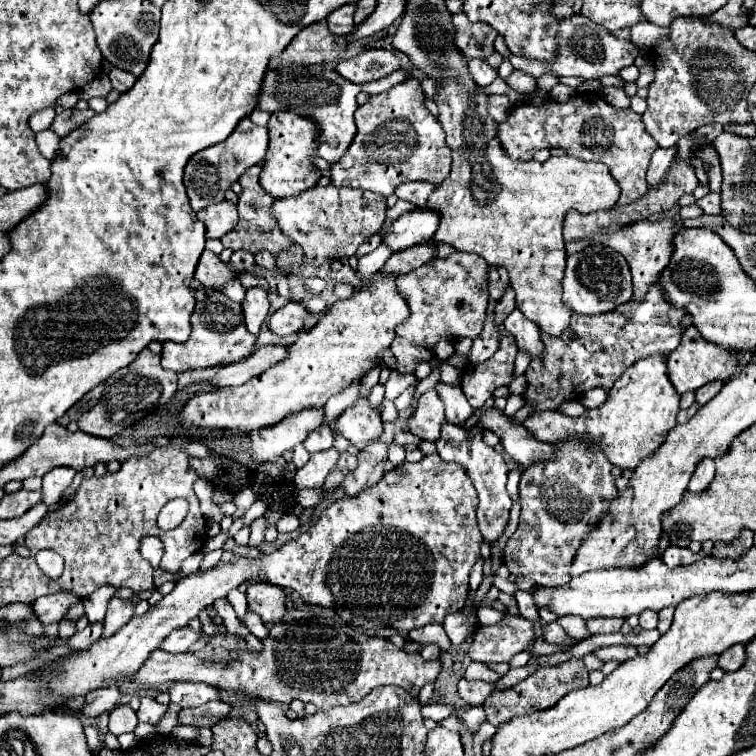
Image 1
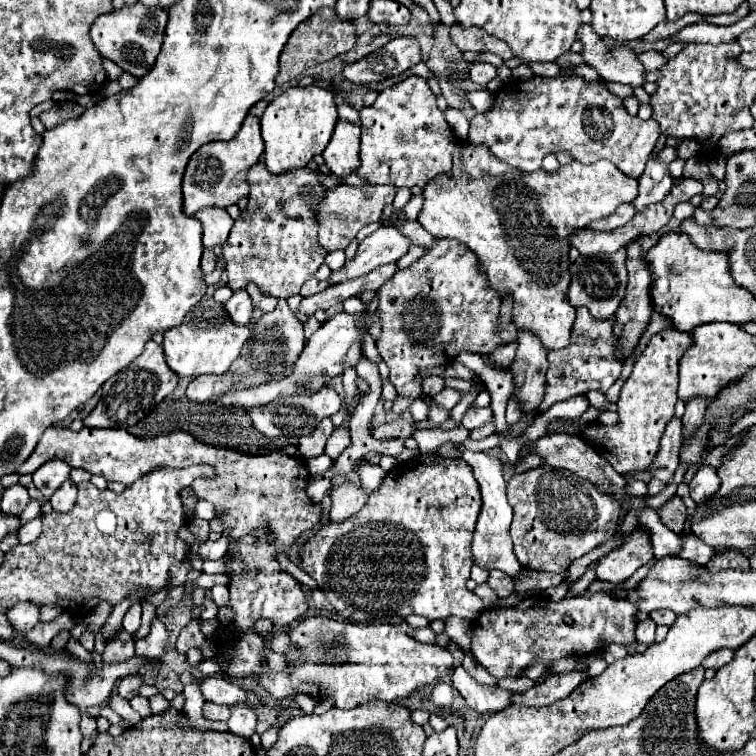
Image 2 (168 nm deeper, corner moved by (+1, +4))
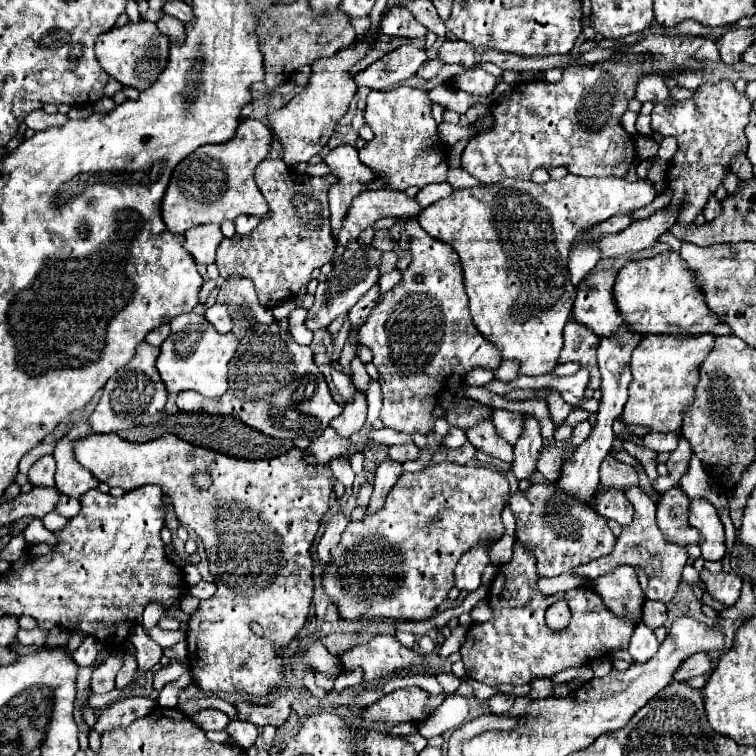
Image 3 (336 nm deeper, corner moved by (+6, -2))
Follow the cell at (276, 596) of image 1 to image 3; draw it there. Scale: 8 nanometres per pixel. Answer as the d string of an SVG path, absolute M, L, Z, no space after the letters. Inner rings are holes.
M89 435L85 439L79 439L75 443L75 455L77 455L77 461L89 469L93 473L93 477L97 477L99 481L107 483L109 487L121 487L125 491L131 491L131 489L137 489L141 485L147 485L147 483L153 483L153 485L159 485L163 495L167 495L171 499L171 505L177 513L177 519L193 529L207 553L207 559L209 559L209 571L211 575L215 577L215 585L217 585L217 591L213 597L205 599L199 603L197 611L189 617L189 627L187 627L187 649L189 649L189 655L187 655L187 663L191 667L191 677L193 677L193 683L199 685L203 691L209 691L209 693L217 693L217 691L225 691L225 693L247 693L247 695L253 695L253 697L267 697L269 693L277 691L283 687L283 675L285 675L285 659L281 659L281 651L295 639L297 631L305 625L305 621L309 619L309 607L311 607L311 597L313 597L313 559L311 559L311 543L317 535L317 529L329 509L329 495L333 491L333 485L335 485L335 477L331 473L331 469L327 465L309 465L303 461L303 449L291 449L279 457L273 457L269 461L245 461L245 459L237 459L237 457L229 457L225 453L217 453L217 451L211 451L211 449L205 449L205 447L197 447L197 445L191 445L175 435L163 435L155 441L147 441L147 443L131 443L131 441L123 441L119 435ZM199 471L207 471L209 477L211 477L211 485L209 489L199 489L193 481L195 473ZM251 623L259 623L261 629L263 629L263 635L257 637L253 631L251 631Z

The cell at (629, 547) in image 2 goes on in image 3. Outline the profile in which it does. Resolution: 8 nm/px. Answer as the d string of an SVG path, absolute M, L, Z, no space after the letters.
M617 567L617 571L597 577L593 587L603 597L609 611L613 611L617 617L627 617L633 623L641 623L645 595L633 567Z

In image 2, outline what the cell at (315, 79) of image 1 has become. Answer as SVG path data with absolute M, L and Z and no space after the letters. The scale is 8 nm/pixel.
M338 119L332 139L324 149L322 157L336 177L350 175L358 167L360 127L346 119Z

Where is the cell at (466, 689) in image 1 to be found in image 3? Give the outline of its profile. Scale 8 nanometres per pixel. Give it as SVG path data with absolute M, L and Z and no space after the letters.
M499 693L499 695L491 697L491 699L487 699L485 703L489 705L489 711L491 711L491 713L503 715L503 713L507 713L507 711L513 707L513 701L515 701L515 697L513 697L513 695Z

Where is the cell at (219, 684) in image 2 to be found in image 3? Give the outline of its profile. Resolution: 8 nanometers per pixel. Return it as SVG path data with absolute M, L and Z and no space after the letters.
M289 689L285 694L274 700L265 707L259 705L249 705L249 703L235 703L235 707L239 709L239 719L255 723L259 727L265 725L273 725L273 727L281 727L289 715L291 715L291 701L297 696L298 689Z

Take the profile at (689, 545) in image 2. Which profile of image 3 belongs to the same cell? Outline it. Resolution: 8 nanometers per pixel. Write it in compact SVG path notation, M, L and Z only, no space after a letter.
M681 487L663 493L661 501L657 503L657 525L669 541L681 547L697 543L697 531L693 531L687 521L689 503L691 499L681 491Z

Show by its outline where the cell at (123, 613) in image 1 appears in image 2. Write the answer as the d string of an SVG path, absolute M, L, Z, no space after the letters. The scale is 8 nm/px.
M124 629L114 633L106 643L104 643L104 661L124 661L126 657L134 655L134 639L128 635Z

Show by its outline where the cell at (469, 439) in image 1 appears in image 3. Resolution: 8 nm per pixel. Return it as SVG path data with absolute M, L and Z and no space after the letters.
M481 545L461 557L455 567L455 587L459 591L475 591L481 583L481 573L489 565L489 545Z

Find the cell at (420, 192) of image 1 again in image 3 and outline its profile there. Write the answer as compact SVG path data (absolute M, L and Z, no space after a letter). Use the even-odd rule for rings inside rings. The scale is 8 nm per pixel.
M415 217L399 219L399 223L407 223L403 233L413 237L409 241L413 263L385 299L373 307L365 325L359 329L359 343L371 347L373 363L379 371L383 393L379 417L385 427L403 433L417 431L425 435L435 427L437 419L447 419L449 427L467 431L479 421L491 419L493 409L477 407L469 413L455 411L455 403L469 399L463 381L475 367L495 371L501 359L497 359L497 351L493 351L473 327L457 251L447 243L429 239ZM443 395L449 395L447 403L441 403Z

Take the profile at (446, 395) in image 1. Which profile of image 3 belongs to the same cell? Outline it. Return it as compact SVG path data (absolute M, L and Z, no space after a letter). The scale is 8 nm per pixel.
M491 421L479 423L477 427L467 431L467 439L483 453L501 459L505 463L513 463L513 445L509 445L505 439L501 439L493 427Z

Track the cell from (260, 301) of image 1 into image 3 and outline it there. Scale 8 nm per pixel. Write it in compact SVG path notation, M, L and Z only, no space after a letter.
M215 303L213 307L209 307L205 311L205 319L215 327L215 331L219 333L229 333L233 329L233 321L229 319L229 313L225 311L225 305Z

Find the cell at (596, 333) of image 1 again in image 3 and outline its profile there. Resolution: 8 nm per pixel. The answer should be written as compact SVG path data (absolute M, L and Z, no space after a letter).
M569 321L565 325L565 347L561 351L559 363L577 361L581 367L589 369L589 373L591 373L589 387L591 389L601 387L601 377L597 371L597 357L595 357L597 345L599 345L599 337L593 331L589 331L585 325L581 325L577 321Z

